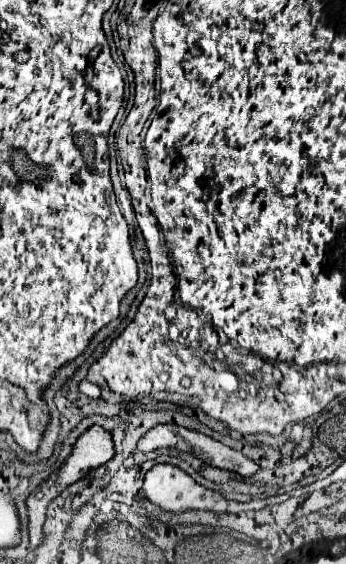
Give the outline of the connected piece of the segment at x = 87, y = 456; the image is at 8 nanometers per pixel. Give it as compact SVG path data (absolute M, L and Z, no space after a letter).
M100 425L88 427L88 429L76 439L76 443L74 443L74 447L72 447L72 453L68 455L68 459L64 461L64 465L62 465L60 469L56 469L46 481L42 481L42 483L34 489L34 493L30 493L28 499L26 499L26 507L28 507L28 533L30 533L30 543L32 543L32 547L36 547L36 545L42 543L42 525L44 525L44 517L46 517L46 505L48 505L54 497L58 497L68 485L72 485L74 481L82 479L86 473L90 473L90 471L96 469L98 465L102 465L102 463L106 463L108 459L112 459L112 455L114 455L112 435L110 435L104 427L100 427Z

